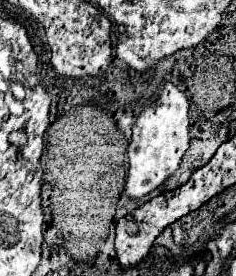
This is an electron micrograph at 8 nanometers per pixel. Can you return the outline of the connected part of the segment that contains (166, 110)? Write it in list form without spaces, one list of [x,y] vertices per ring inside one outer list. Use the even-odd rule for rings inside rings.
[[[167,83],[157,103],[147,107],[133,125],[133,137],[129,143],[129,173],[125,183],[127,197],[139,201],[141,197],[157,189],[167,177],[171,177],[179,169],[181,159],[187,153],[189,145],[191,145],[189,99],[175,85]]]

